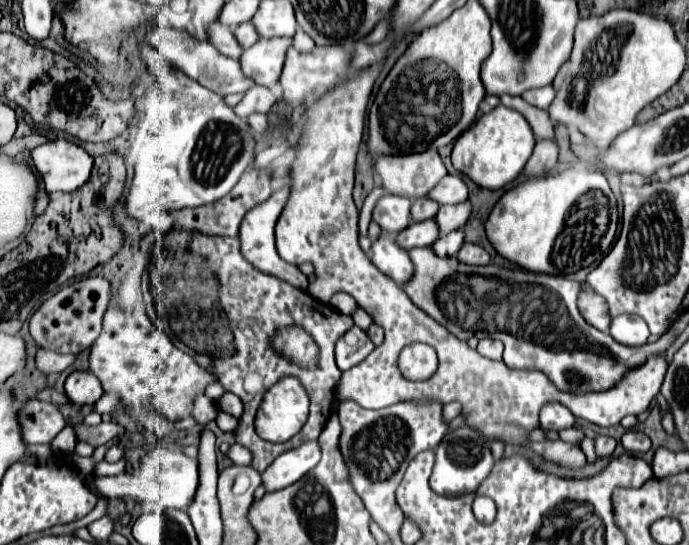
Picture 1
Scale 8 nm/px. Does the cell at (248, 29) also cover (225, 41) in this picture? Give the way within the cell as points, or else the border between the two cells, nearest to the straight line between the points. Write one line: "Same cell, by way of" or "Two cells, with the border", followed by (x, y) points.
Two cells, with the border (234, 33), (236, 39), (238, 40), (238, 43), (240, 43), (240, 45), (242, 45), (244, 49)

